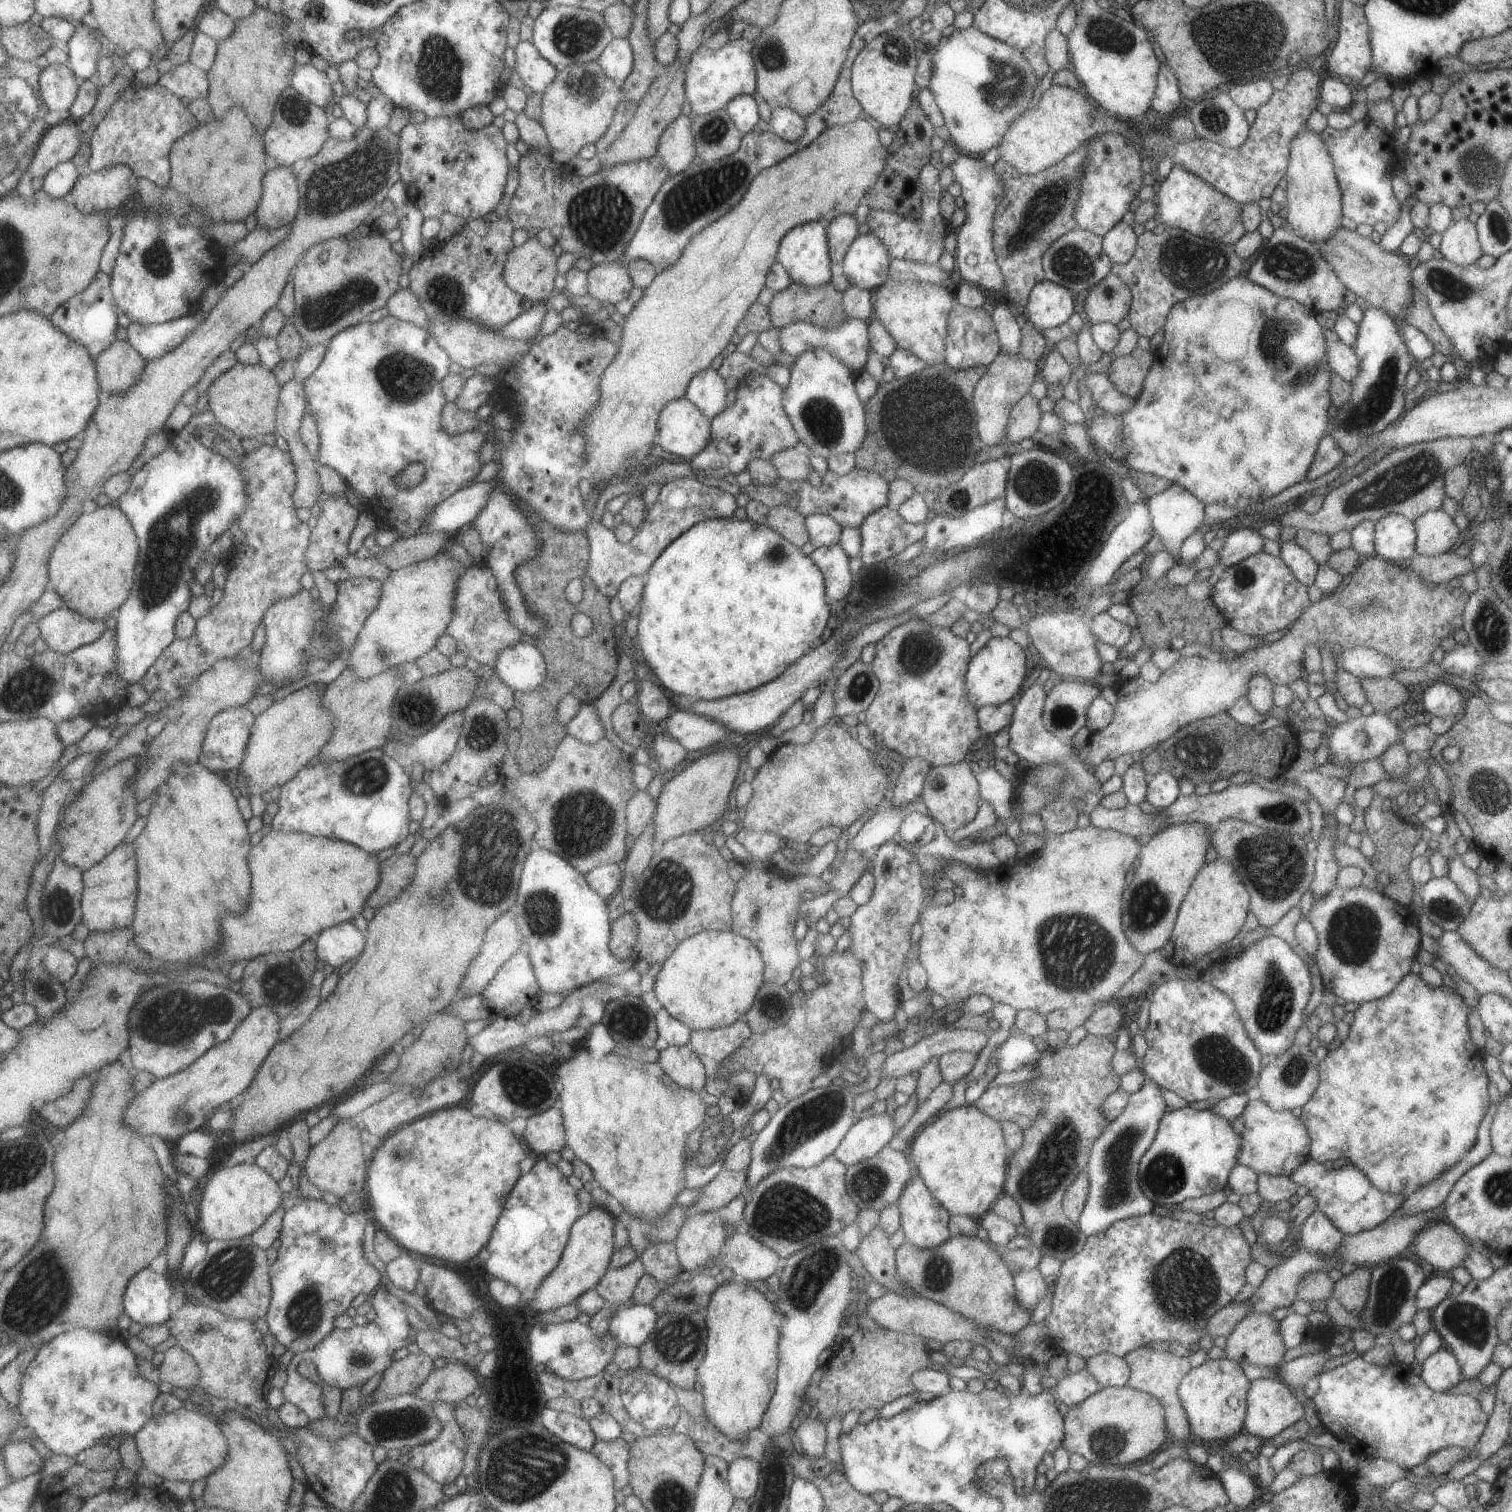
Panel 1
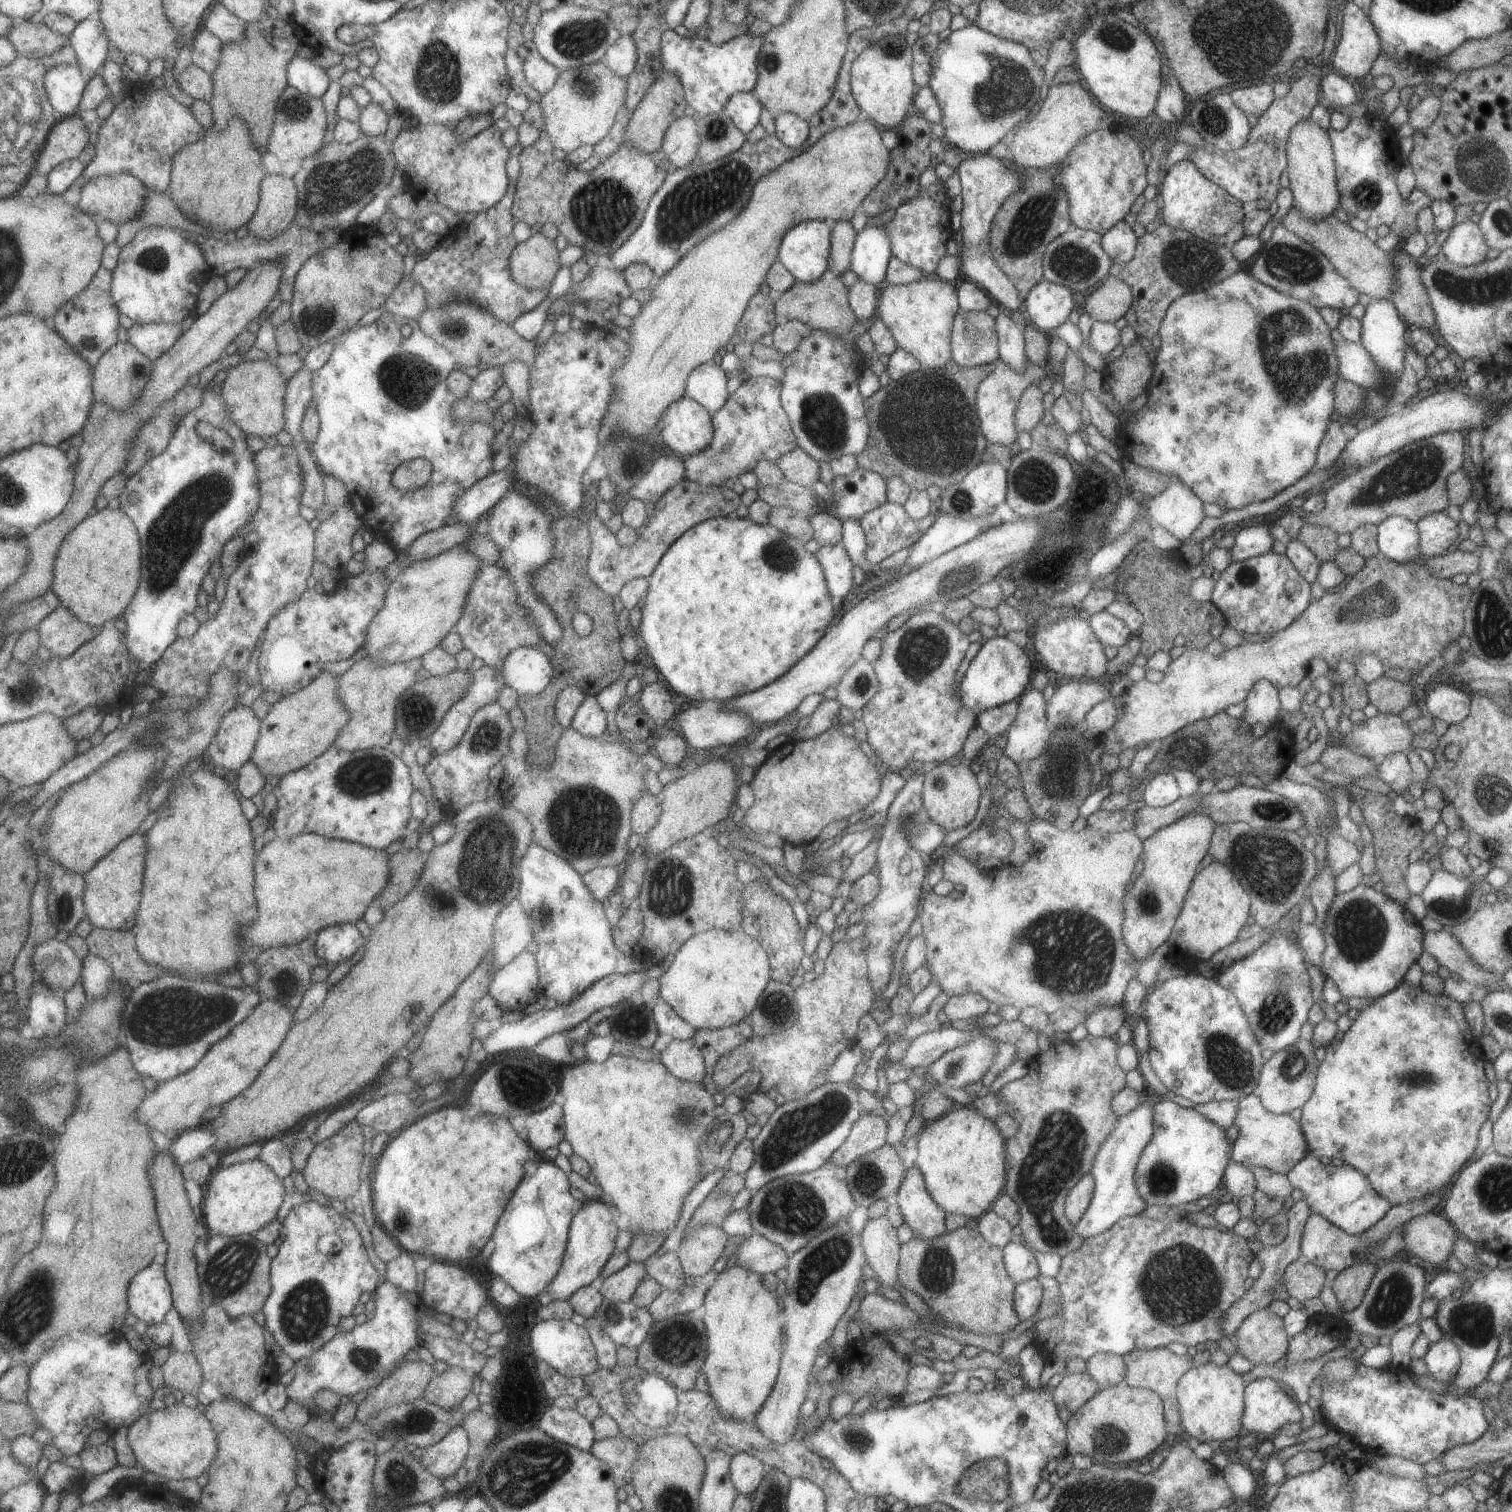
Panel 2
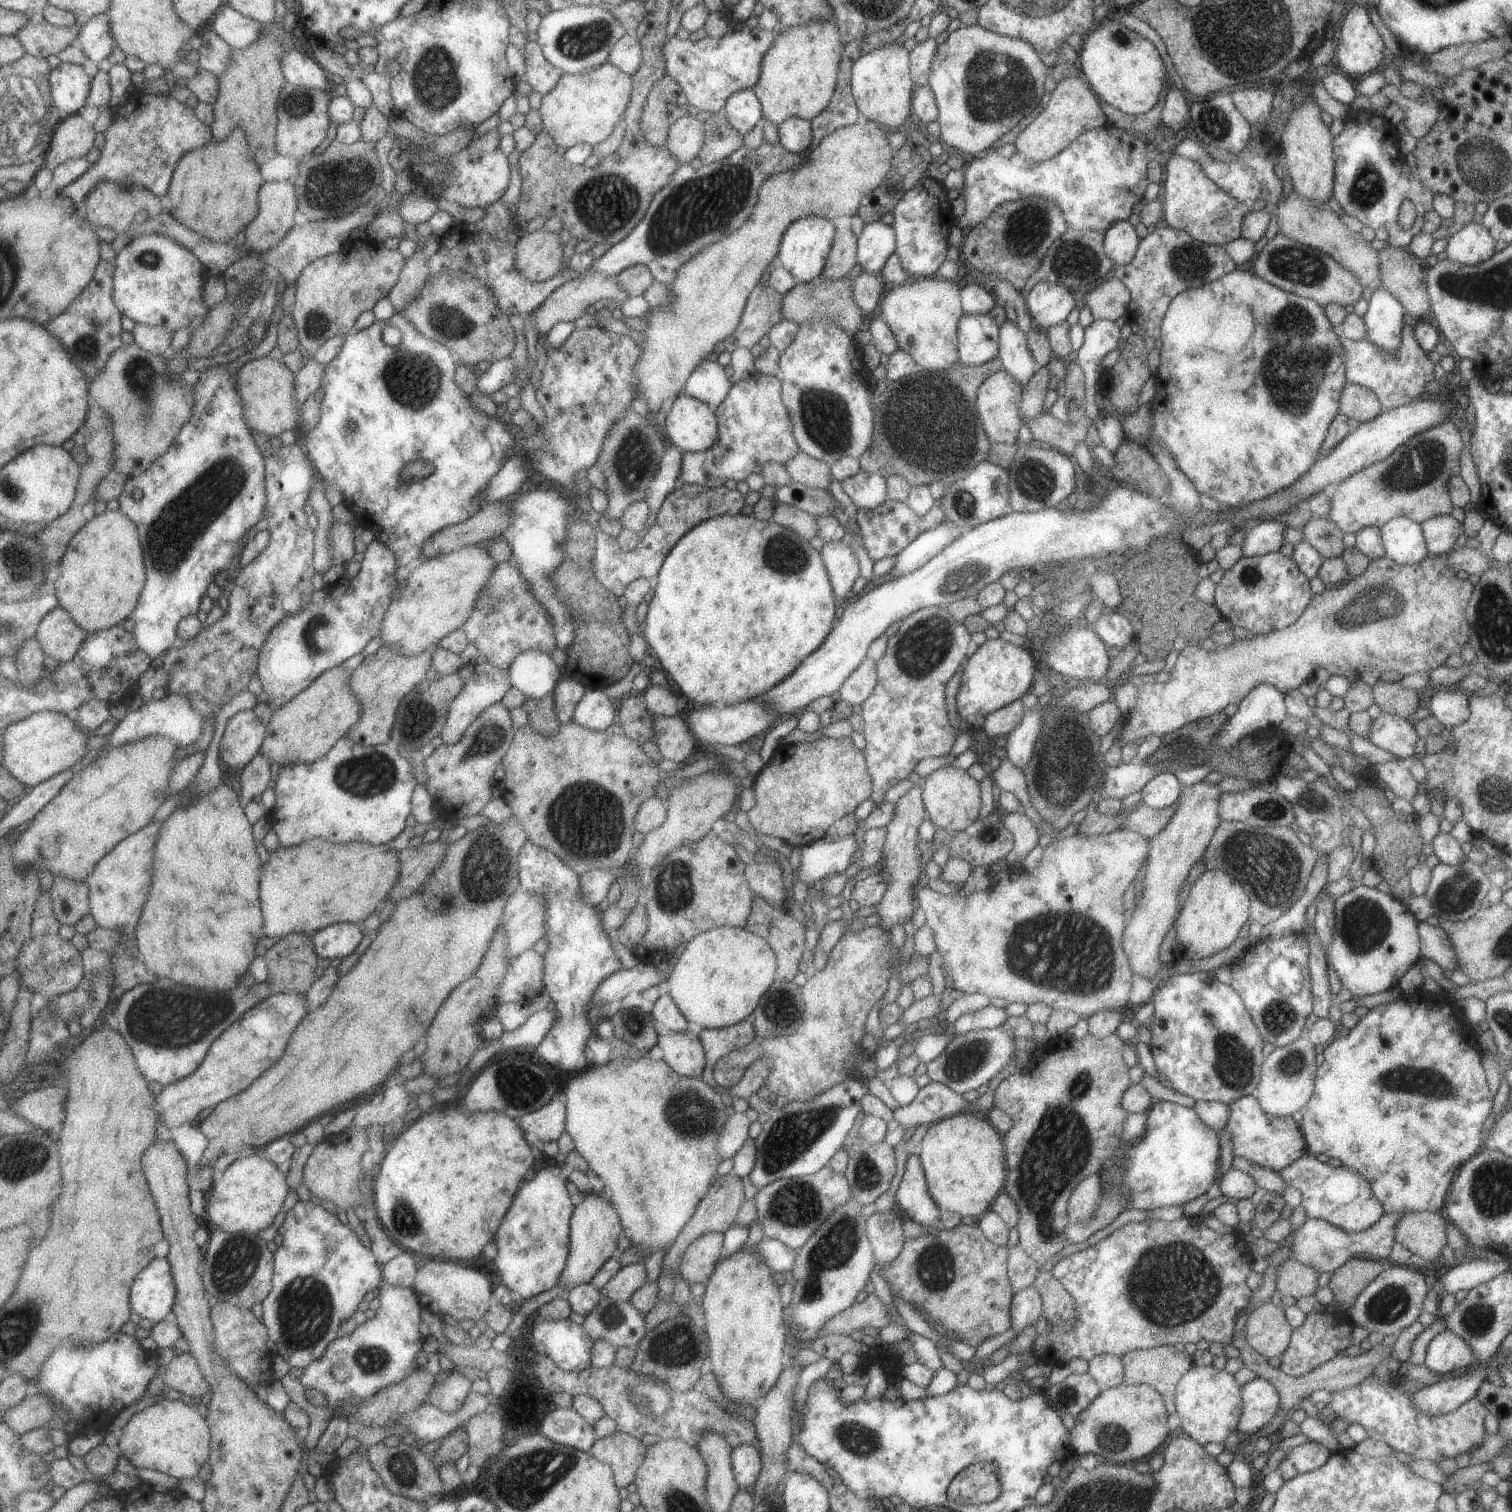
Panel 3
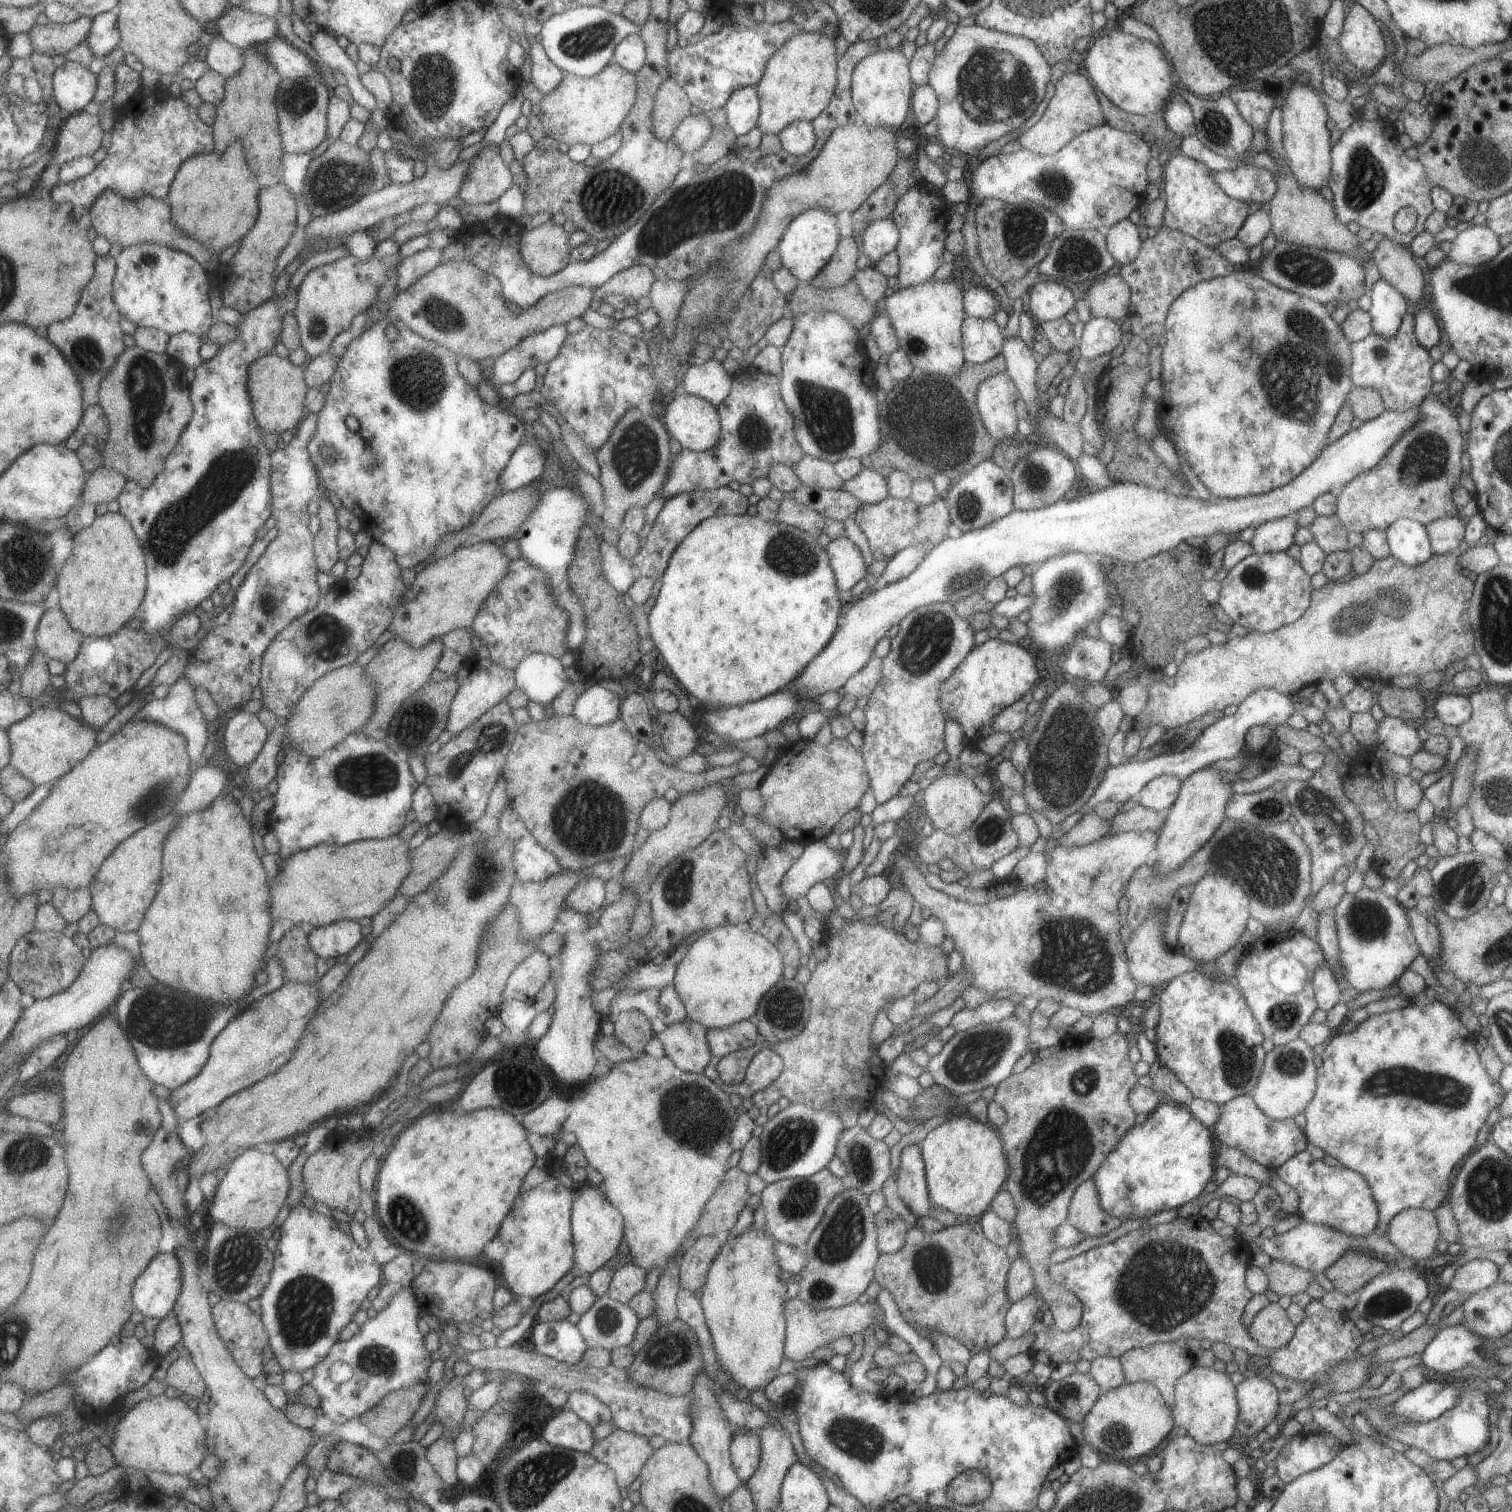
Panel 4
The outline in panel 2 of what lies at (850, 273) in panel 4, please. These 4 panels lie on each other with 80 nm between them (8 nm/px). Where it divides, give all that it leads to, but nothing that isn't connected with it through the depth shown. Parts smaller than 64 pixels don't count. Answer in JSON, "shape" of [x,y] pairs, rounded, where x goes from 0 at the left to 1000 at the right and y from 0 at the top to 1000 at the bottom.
{"shape":[[[553,146],[549,153],[547,179],[556,183],[556,181],[562,178],[565,157],[566,153],[562,146]]]}

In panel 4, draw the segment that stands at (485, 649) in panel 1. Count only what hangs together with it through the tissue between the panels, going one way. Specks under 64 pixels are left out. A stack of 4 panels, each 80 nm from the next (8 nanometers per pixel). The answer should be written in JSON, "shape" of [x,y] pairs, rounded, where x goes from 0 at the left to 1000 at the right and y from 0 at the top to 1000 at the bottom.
{"shape":[[[344,368],[336,373],[335,380],[329,386],[327,390],[321,395],[310,418],[312,420],[317,421],[318,426],[322,429],[323,435],[327,438],[339,444],[343,438],[351,432],[360,432],[369,436],[371,435],[376,430],[374,427],[375,416],[376,406],[368,397],[368,394],[362,387],[362,382],[356,378],[354,374],[350,374],[346,368]]]}

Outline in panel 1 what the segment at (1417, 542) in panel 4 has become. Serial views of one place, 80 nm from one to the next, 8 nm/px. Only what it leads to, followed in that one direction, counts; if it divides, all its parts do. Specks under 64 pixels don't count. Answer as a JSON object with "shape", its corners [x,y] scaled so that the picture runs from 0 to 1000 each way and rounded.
{"shape":[[[917,340],[909,345],[909,365],[918,372],[929,372],[936,367],[937,352],[931,343]]]}

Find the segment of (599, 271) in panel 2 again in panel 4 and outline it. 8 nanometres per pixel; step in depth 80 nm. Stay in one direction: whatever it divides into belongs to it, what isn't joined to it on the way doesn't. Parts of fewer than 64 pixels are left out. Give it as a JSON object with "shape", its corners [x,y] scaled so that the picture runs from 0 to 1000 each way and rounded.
{"shape":[[[293,173],[284,180],[276,183],[257,201],[255,209],[265,212],[272,220],[294,229],[303,236],[318,239],[320,237],[329,237],[333,232],[339,230],[348,222],[362,218],[368,214],[374,214],[385,208],[392,198],[389,190],[376,190],[363,194],[351,202],[339,207],[329,190],[328,183],[317,179],[310,173]]]}

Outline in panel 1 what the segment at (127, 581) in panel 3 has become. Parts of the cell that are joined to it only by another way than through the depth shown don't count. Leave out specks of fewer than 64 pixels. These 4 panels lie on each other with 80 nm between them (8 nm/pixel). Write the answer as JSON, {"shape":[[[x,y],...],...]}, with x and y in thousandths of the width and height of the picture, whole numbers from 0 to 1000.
{"shape":[[[69,334],[61,339],[55,339],[37,360],[33,372],[34,388],[44,398],[44,401],[55,407],[55,409],[67,411],[69,407],[77,406],[89,390],[93,370],[93,357],[87,343],[81,337]]]}

